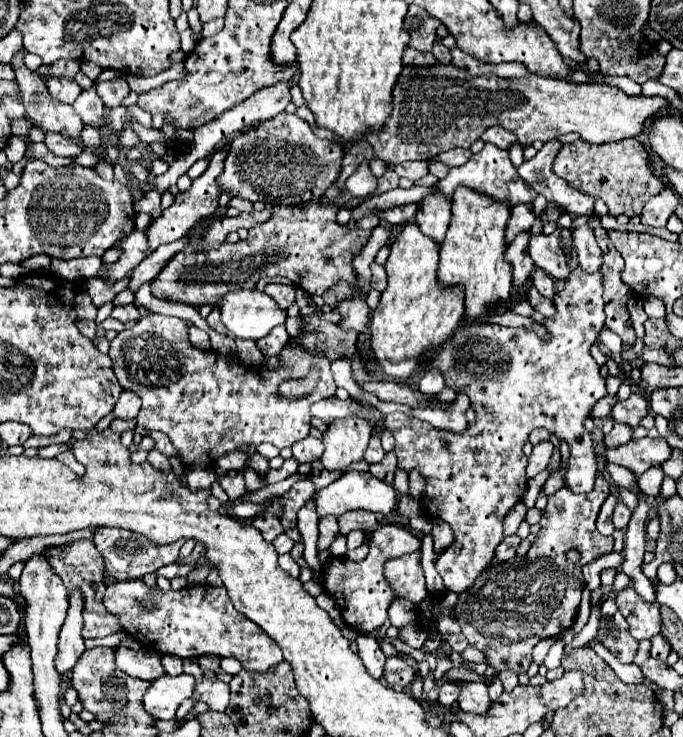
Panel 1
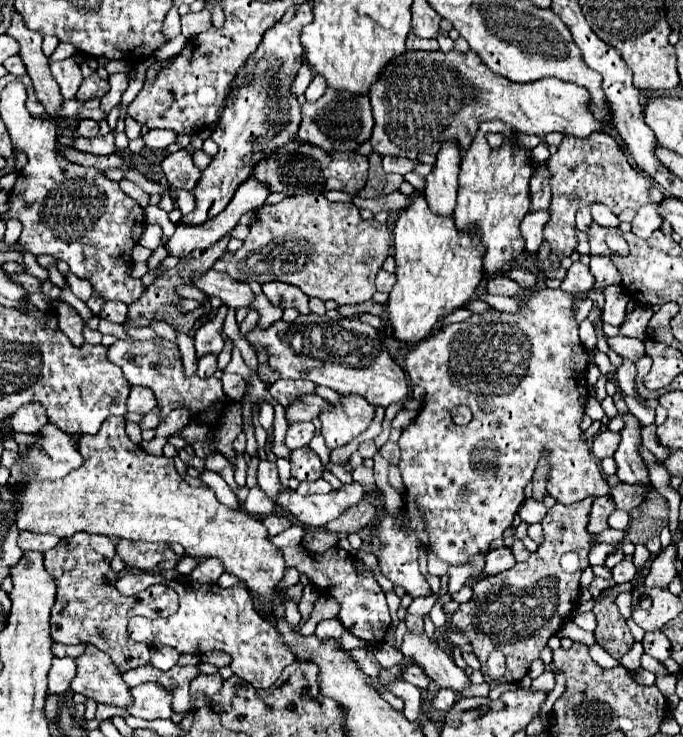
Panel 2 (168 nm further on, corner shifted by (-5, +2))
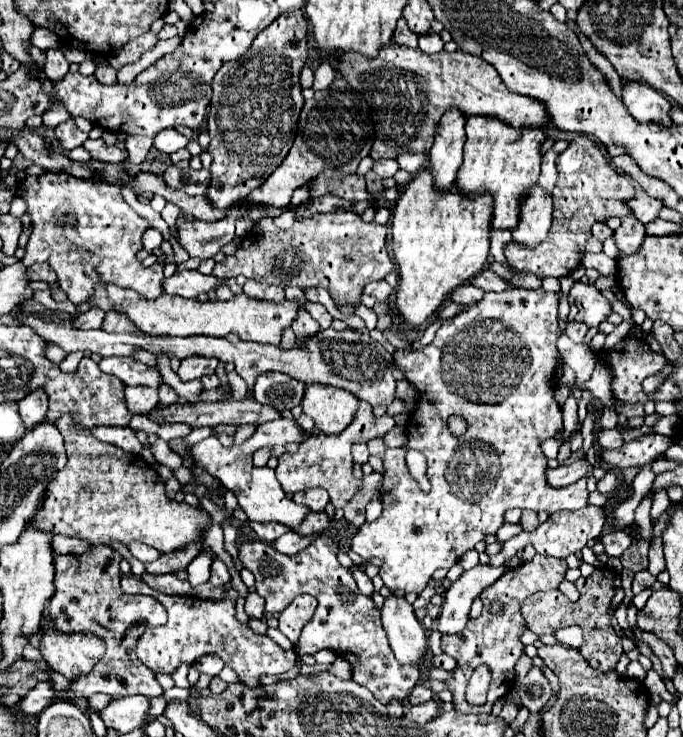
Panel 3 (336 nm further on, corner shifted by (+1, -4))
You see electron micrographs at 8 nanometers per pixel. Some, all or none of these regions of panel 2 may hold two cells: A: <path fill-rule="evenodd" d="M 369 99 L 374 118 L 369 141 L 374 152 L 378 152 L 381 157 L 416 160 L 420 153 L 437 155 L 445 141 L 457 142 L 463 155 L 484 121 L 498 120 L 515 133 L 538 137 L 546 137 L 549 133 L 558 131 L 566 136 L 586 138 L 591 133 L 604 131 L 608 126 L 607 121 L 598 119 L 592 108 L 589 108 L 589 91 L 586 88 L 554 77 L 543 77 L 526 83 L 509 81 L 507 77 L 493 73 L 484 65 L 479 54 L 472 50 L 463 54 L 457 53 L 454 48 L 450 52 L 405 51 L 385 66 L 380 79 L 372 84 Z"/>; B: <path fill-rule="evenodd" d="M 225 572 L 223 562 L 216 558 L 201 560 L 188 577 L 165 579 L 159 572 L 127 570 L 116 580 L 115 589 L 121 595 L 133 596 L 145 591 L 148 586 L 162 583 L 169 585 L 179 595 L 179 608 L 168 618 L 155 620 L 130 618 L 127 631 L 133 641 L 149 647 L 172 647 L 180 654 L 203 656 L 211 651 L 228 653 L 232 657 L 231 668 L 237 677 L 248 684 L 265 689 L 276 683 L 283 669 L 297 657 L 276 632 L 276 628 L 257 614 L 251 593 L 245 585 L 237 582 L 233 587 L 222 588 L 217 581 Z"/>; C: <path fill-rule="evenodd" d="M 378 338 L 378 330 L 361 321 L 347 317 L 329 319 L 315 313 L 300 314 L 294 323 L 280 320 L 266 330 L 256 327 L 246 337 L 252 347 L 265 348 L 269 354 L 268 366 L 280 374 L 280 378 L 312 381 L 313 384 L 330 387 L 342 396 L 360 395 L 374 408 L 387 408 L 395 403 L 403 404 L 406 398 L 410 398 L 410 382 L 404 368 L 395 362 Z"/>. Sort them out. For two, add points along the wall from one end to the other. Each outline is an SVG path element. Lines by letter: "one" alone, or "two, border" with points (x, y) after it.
A: one
B: two, border (187, 577), (202, 583), (211, 582), (216, 584)
C: one

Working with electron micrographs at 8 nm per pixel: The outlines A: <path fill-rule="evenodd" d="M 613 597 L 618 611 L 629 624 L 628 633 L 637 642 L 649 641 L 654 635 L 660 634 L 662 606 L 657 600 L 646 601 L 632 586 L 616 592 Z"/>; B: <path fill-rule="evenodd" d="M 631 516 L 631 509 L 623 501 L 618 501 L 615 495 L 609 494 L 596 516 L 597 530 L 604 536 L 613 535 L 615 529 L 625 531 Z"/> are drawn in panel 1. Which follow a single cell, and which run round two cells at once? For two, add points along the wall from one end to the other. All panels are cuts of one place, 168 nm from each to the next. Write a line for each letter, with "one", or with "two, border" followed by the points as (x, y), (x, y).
A: one
B: two, border (618, 502), (614, 505), (611, 512), (611, 522), (615, 528)

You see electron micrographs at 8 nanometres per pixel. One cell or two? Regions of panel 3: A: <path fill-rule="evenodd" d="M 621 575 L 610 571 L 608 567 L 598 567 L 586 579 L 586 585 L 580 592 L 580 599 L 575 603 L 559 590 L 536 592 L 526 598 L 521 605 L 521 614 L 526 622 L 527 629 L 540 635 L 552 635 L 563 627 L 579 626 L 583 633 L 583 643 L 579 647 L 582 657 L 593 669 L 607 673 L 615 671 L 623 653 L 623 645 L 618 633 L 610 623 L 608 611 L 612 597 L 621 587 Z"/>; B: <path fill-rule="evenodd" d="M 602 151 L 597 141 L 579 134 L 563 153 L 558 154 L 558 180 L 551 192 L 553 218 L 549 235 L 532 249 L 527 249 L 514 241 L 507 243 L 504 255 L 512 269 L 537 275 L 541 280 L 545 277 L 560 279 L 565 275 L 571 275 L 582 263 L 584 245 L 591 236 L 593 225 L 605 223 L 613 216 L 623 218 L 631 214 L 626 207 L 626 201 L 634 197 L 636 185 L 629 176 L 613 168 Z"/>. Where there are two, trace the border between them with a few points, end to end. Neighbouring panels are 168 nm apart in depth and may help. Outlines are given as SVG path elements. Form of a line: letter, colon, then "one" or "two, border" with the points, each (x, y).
A: one
B: one

